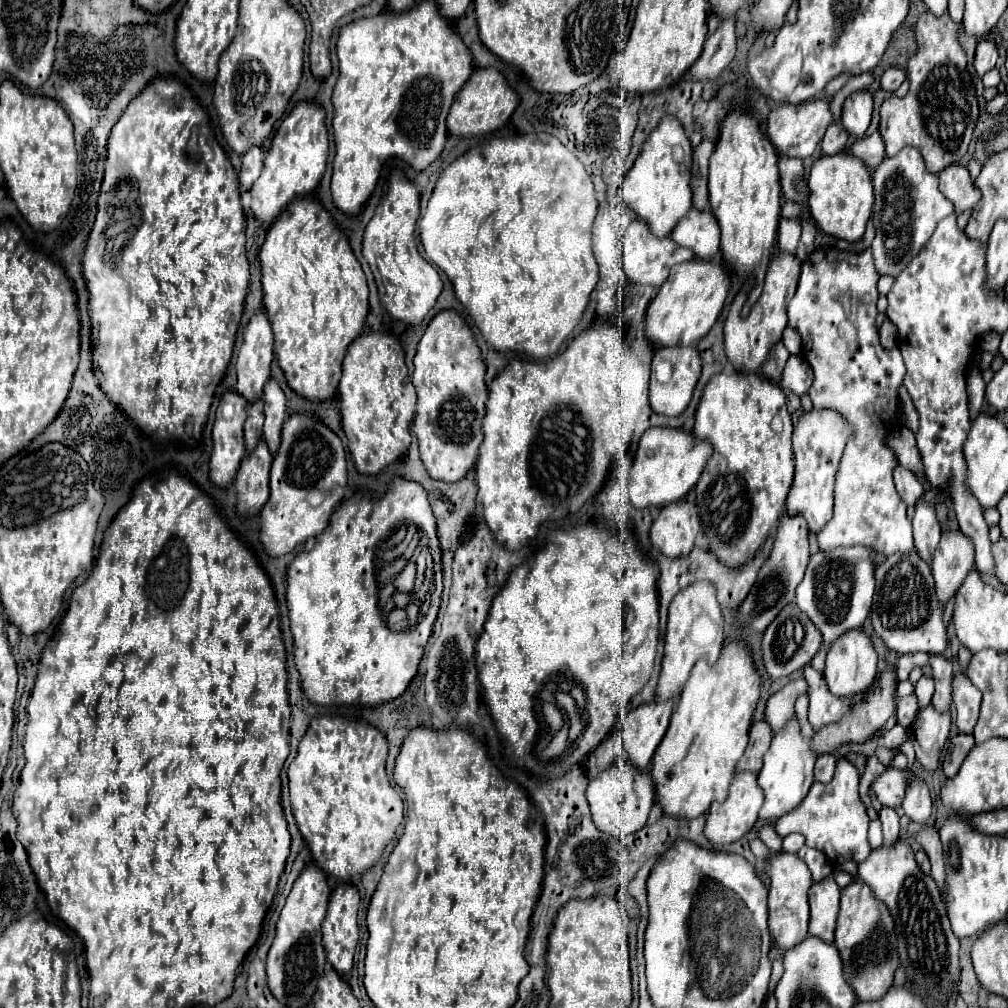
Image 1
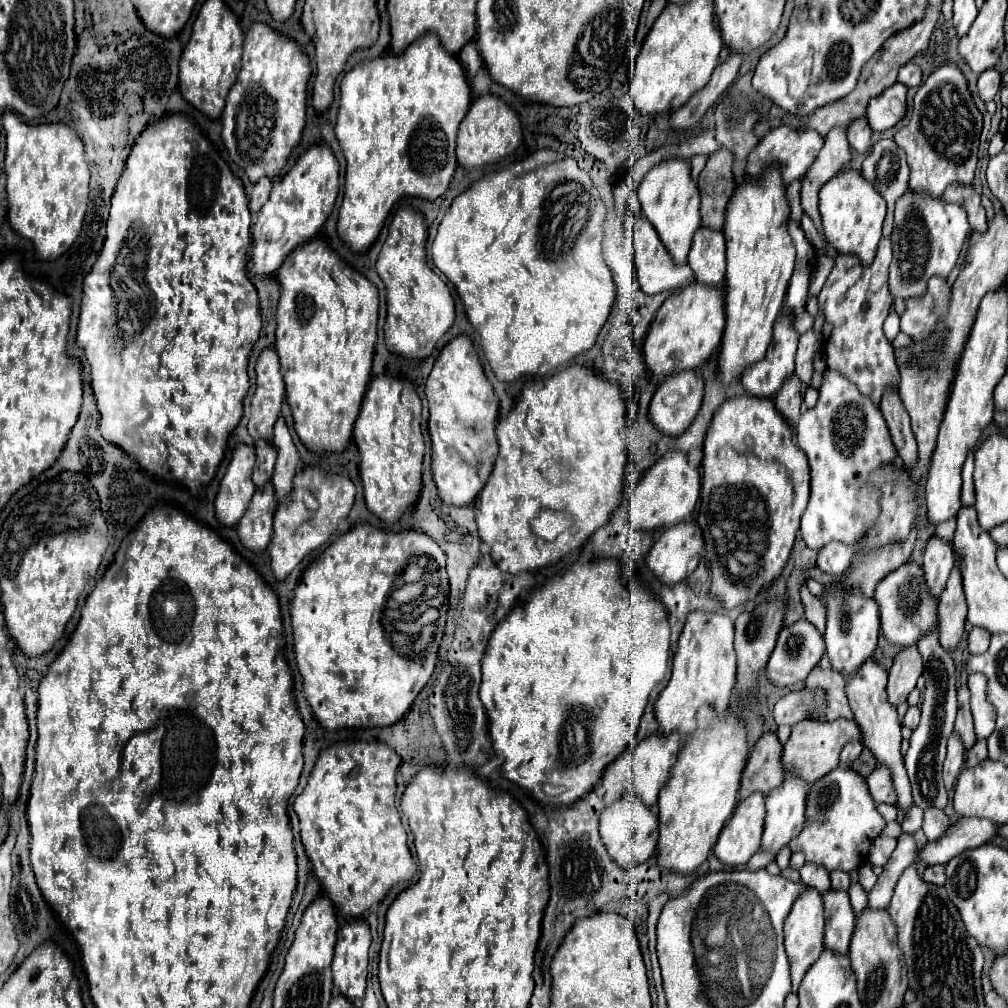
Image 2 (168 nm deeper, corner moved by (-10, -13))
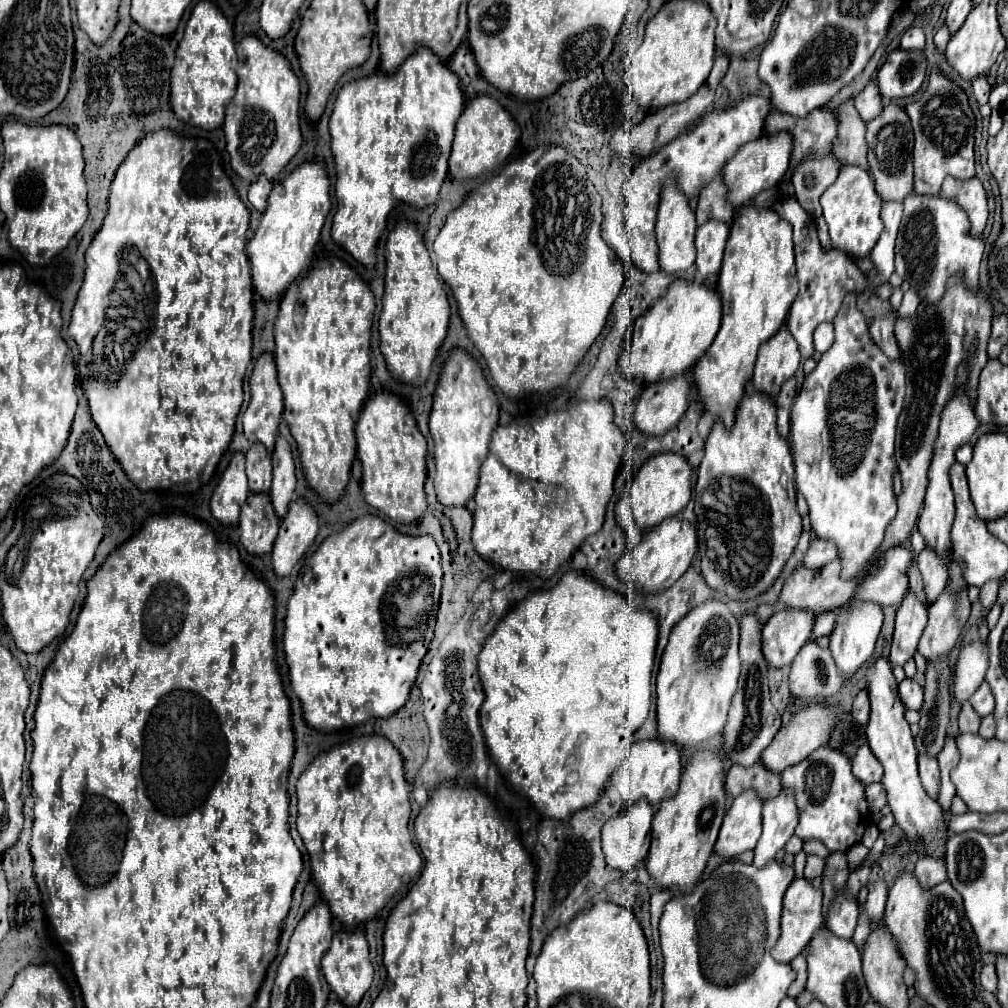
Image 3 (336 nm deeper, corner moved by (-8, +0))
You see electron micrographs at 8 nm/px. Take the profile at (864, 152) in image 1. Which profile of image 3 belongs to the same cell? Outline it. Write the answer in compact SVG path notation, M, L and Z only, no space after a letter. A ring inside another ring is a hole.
M888 104L882 110L882 114L868 124L866 142L868 142L870 176L874 180L876 192L886 202L902 202L912 192L912 176L914 176L914 166L912 166L914 136L912 136L912 126L904 108L896 104Z

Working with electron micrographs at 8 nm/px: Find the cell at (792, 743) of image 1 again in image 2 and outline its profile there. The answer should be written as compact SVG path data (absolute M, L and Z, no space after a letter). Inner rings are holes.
M786 773L782 787L766 797L766 821L762 837L764 851L776 857L778 851L802 831L806 821L804 811L808 789L808 783L800 781L792 773Z

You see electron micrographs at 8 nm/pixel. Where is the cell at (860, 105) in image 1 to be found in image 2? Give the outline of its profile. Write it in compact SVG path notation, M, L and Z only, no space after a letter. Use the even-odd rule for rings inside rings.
M896 81L892 87L870 99L866 117L874 133L894 127L906 115L906 93L908 87Z

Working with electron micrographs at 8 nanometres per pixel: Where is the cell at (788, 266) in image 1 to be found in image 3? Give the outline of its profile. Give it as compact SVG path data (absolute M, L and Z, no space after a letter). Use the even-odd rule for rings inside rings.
M782 326L768 342L760 346L756 368L752 374L754 388L758 392L770 394L770 398L776 398L782 382L794 376L798 364L800 364L798 346L788 328Z

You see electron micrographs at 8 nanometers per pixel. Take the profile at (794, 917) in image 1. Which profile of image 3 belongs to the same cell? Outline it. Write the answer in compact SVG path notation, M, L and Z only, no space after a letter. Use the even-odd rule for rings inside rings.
M796 878L786 894L784 894L784 906L782 906L782 936L778 944L774 946L774 958L782 962L790 962L802 950L808 946L810 938L822 928L824 916L822 916L822 890L816 888L810 880L806 878Z

